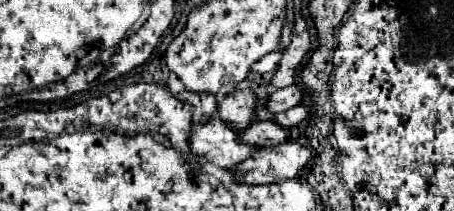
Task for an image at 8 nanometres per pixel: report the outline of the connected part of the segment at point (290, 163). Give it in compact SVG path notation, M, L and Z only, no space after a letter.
M287 141L275 147L255 149L251 159L245 159L239 167L233 167L237 181L253 185L271 185L287 179L301 177L303 169L313 161L313 151L295 141Z

